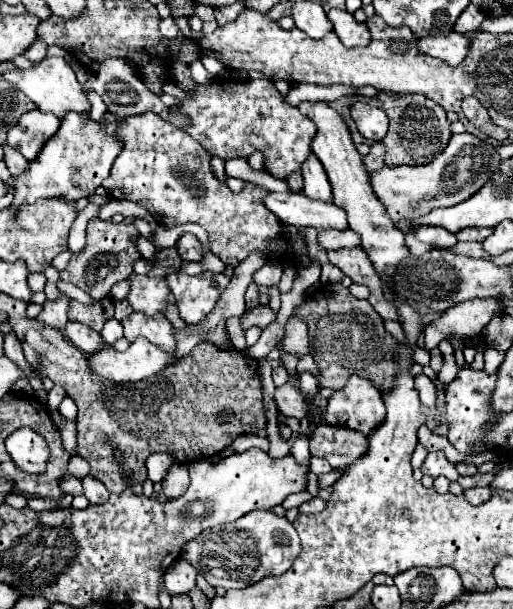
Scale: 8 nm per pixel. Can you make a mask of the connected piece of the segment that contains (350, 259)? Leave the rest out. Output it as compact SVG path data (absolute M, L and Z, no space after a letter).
M352 247L352 249L336 249L336 251L328 251L328 261L336 267L340 267L340 271L344 275L348 275L354 283L364 285L370 289L370 297L368 303L384 317L384 319L398 319L396 309L386 303L386 299L382 297L382 281L380 277L374 273L374 267L370 265L370 259L366 257L366 253L362 253L362 247Z

